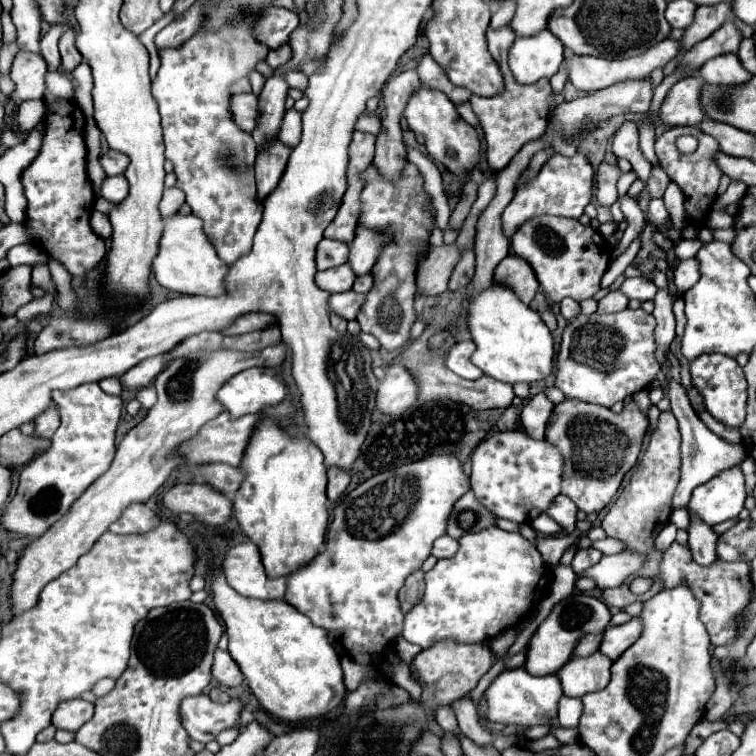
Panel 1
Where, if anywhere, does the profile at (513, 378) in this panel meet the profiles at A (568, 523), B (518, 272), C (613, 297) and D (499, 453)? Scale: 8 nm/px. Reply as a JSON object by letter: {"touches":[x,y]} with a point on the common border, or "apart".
{"A":"apart","B":{"touches":[513,291]},"C":"apart","D":"apart"}

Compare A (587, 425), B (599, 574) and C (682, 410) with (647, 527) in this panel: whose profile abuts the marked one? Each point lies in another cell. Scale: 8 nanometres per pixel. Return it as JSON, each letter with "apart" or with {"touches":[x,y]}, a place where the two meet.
{"A":{"touches":[639,456]},"B":{"touches":[641,553]},"C":{"touches":[679,456]}}

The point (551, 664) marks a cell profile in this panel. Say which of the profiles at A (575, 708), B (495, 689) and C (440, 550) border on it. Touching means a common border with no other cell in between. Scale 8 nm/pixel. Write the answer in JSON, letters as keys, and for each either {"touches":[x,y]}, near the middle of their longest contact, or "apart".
{"A":"apart","B":{"touches":[537,675]},"C":"apart"}

